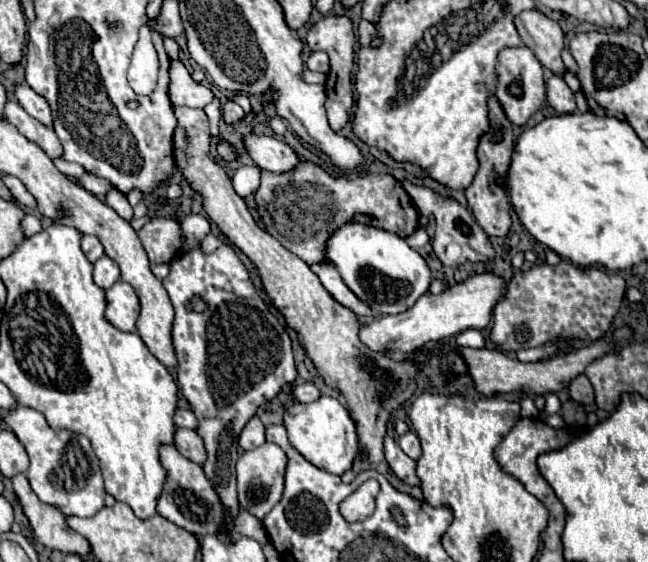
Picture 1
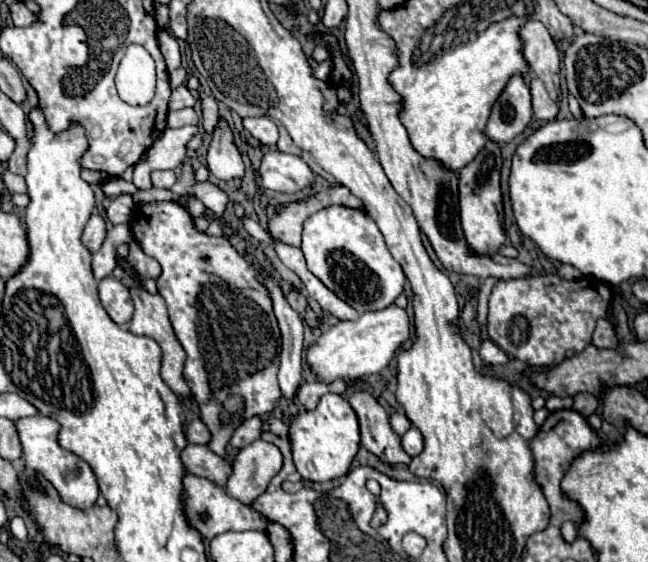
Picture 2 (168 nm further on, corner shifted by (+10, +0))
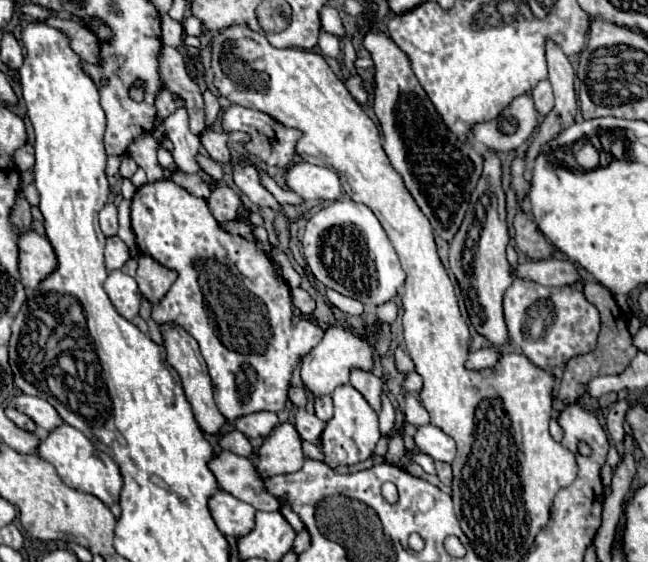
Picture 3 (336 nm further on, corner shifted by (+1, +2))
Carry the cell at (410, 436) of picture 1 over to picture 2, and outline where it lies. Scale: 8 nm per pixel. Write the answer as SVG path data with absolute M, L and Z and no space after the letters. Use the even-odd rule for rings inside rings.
M412 426L412 428L402 436L402 448L404 448L404 452L406 452L408 456L416 456L416 454L422 452L424 442L422 442L422 434L420 434L418 428Z

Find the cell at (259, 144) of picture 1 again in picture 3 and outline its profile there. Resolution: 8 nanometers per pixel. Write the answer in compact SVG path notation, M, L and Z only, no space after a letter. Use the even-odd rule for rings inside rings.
M307 162L295 164L287 170L287 186L307 202L311 200L335 202L343 192L339 176L333 170L313 166Z

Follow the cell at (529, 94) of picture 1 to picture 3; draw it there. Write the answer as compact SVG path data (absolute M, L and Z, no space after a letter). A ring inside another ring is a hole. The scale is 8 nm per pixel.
M531 96L515 98L491 124L481 122L471 128L477 142L495 152L509 152L519 148L537 126L537 110Z

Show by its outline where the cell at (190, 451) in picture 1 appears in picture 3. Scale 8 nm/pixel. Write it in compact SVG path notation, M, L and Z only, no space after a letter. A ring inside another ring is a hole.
M223 450L209 464L219 486L241 502L251 504L255 510L279 510L279 500L265 490L265 478L257 474L255 464L249 458Z

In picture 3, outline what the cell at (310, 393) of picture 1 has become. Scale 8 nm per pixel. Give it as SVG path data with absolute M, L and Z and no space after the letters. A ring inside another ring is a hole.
M321 396L315 400L315 414L323 422L329 422L329 418L333 418L333 402L329 396Z

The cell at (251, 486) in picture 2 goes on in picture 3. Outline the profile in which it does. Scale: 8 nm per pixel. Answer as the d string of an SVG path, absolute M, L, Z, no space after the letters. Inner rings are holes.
M291 422L279 424L263 442L257 454L257 472L263 478L275 474L291 474L303 466L301 436Z

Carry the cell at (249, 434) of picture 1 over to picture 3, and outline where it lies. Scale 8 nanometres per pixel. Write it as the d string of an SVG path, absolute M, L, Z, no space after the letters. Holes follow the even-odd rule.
M253 412L235 420L235 428L243 432L247 438L267 436L277 424L279 424L279 418L275 412Z

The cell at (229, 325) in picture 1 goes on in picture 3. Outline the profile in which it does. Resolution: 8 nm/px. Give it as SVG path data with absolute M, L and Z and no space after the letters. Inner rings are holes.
M157 180L157 182L147 182L143 184L141 188L137 188L135 196L133 196L133 206L131 206L131 224L133 224L133 232L135 232L135 238L137 238L137 246L139 250L145 250L145 254L149 254L153 260L157 260L159 264L163 264L165 268L169 270L175 270L179 274L179 278L173 282L173 286L169 288L169 292L153 306L151 310L151 316L157 324L169 324L169 326L179 326L183 328L185 332L189 332L197 342L199 342L199 350L209 366L209 376L213 380L213 388L215 388L215 402L217 402L217 408L221 410L221 414L229 420L229 422L235 422L239 416L245 416L245 414L253 414L253 412L261 412L261 410L269 410L269 412L281 412L287 404L287 392L289 392L289 384L291 384L291 376L293 376L293 370L299 366L299 362L305 358L305 354L309 354L309 350L313 346L317 346L317 342L321 342L323 338L323 328L317 328L313 326L309 320L303 320L299 318L299 324L295 326L293 324L293 312L299 312L291 300L291 292L289 292L289 286L285 284L283 278L279 278L275 274L275 268L271 264L271 260L251 242L247 242L245 238L241 236L235 236L235 234L229 234L225 232L219 222L215 220L215 216L211 214L209 206L207 206L207 200L203 198L195 198L191 196L185 188L181 188L179 184L171 182L171 180Z

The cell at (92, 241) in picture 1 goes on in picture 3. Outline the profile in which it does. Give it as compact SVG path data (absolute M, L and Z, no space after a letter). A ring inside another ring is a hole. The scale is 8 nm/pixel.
M105 204L105 208L99 212L99 222L101 230L105 236L115 236L117 234L117 208L115 204Z

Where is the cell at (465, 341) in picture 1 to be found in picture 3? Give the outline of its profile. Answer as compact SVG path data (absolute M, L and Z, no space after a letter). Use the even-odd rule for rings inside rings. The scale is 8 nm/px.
M481 348L481 350L473 352L473 354L469 354L465 364L467 364L469 370L481 372L485 368L493 368L497 364L497 360L499 360L499 352L495 348Z

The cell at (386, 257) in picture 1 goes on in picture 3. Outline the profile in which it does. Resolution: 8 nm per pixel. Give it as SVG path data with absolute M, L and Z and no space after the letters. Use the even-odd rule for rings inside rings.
M337 200L319 210L309 218L301 244L309 270L323 286L355 298L367 308L393 300L405 282L405 272L381 222L365 204Z

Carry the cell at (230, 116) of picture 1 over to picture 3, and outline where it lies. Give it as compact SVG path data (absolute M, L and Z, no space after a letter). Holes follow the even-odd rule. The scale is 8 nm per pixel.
M233 164L233 178L235 178L235 184L241 190L241 194L247 196L247 200L251 200L253 204L269 206L271 210L281 210L281 206L273 198L273 194L261 184L259 172L255 168Z

